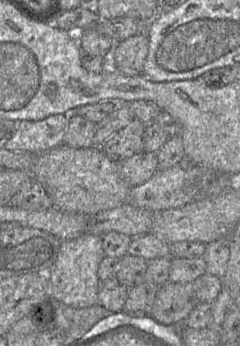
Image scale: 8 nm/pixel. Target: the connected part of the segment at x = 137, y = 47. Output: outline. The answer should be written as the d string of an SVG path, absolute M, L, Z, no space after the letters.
M139 33L118 42L115 49L117 71L126 75L142 74L148 48L148 37Z

